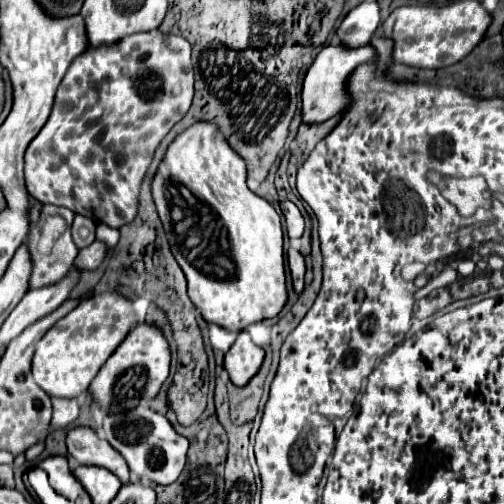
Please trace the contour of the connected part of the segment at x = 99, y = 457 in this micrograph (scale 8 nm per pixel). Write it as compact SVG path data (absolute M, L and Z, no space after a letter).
M74 427L66 437L68 453L76 459L78 465L98 465L114 473L122 483L128 483L128 465L124 457L106 441L88 427Z

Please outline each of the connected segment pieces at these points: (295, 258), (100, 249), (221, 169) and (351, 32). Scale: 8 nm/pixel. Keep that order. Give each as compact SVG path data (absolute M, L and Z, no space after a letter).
M294 247L288 249L288 267L290 267L290 275L292 275L292 287L296 293L300 293L304 289L306 265L304 265L304 257Z
M94 241L92 245L78 251L74 265L80 271L94 271L104 261L104 257L106 257L106 245L100 241Z
M196 121L176 135L152 177L150 191L170 251L186 275L188 297L208 323L242 331L256 321L276 317L280 313L288 299L282 257L282 221L266 199L248 189L246 163L228 145L218 125L210 121Z
M364 1L354 7L338 27L338 39L348 47L362 47L370 43L380 25L380 7L376 1Z

